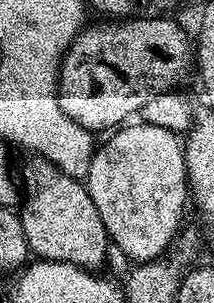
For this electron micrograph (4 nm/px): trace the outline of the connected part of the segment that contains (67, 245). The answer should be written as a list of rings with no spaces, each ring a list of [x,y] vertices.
[[[33,156],[30,159],[25,166],[25,186],[23,182],[24,193],[26,190],[29,195],[26,198],[24,195],[19,206],[30,251],[46,262],[66,262],[84,270],[100,271],[100,266],[111,251],[111,243],[86,183],[67,176],[45,158]]]

